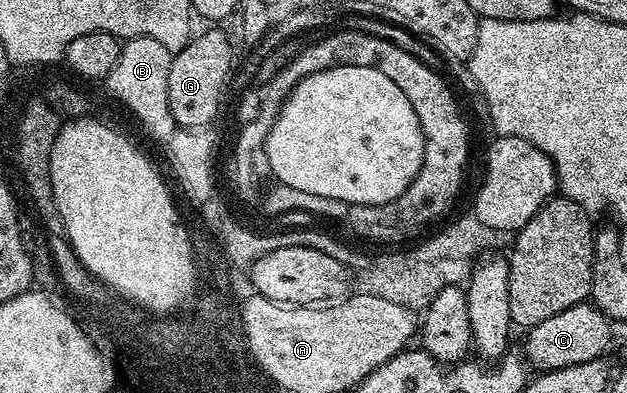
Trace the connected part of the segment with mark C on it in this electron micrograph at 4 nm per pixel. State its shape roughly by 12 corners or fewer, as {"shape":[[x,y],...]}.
{"shape":[[593,303],[568,306],[525,333],[542,372],[592,362],[611,321]]}

